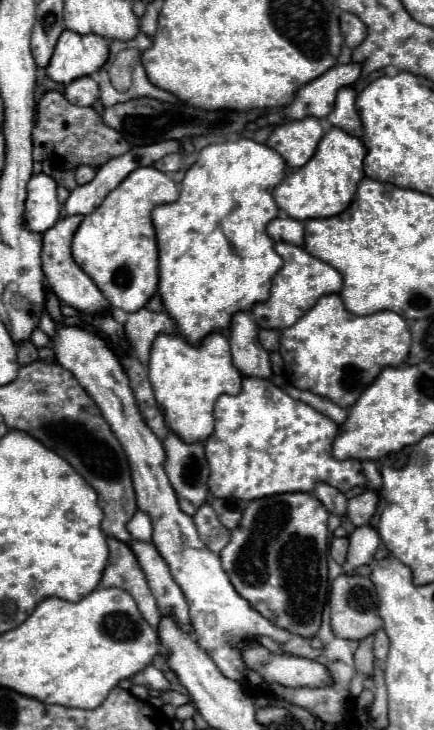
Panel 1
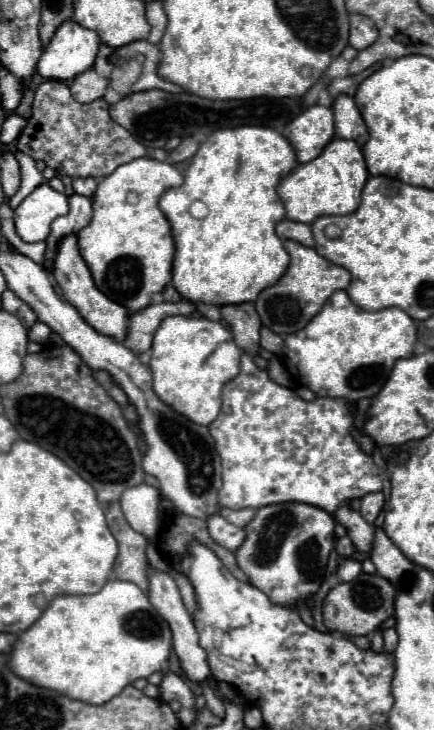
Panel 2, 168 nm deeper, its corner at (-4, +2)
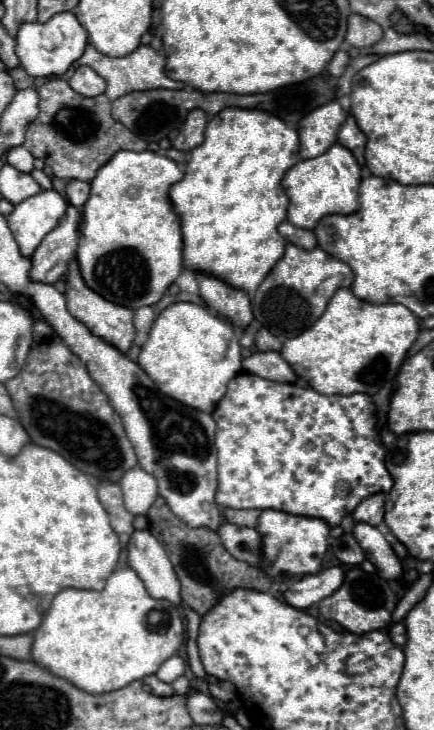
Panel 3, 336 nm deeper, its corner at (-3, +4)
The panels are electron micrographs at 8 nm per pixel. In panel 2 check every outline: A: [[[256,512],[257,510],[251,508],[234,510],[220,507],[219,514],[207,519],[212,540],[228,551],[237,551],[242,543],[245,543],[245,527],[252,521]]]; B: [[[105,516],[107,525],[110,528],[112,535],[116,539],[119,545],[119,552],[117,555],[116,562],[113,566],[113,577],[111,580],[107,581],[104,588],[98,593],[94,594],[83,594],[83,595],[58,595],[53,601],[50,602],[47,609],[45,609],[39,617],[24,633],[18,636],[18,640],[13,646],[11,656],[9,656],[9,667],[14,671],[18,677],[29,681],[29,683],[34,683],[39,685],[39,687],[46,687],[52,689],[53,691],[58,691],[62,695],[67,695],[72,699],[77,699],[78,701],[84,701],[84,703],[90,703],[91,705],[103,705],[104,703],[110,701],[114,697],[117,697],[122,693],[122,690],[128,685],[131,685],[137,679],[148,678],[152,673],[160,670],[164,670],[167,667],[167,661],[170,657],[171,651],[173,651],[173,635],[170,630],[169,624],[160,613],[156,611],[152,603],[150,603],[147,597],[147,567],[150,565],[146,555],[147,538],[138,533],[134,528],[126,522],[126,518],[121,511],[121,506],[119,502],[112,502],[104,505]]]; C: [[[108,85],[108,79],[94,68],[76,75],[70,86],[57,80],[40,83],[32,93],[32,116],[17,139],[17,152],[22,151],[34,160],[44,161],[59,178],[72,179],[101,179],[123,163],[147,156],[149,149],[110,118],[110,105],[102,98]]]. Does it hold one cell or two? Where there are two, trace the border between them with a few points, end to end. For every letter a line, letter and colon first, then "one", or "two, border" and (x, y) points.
A: two, border (219, 513), (230, 522), (244, 528)
B: two, border (113, 577), (134, 582), (145, 593)
C: two, border (69, 86), (68, 88), (72, 96), (80, 102), (88, 103), (101, 98)

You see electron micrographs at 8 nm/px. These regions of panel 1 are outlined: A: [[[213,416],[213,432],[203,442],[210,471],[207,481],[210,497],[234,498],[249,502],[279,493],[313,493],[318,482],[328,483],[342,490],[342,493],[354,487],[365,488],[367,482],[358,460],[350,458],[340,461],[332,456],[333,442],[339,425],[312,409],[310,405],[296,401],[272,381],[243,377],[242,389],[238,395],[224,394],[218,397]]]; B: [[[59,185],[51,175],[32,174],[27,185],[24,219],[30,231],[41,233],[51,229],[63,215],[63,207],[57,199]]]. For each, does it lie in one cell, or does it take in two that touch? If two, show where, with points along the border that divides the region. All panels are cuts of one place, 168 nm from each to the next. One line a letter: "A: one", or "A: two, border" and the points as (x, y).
A: one
B: one

